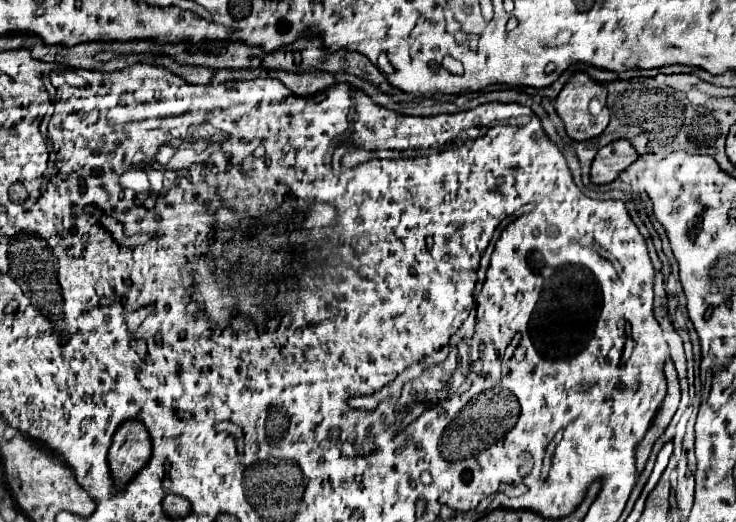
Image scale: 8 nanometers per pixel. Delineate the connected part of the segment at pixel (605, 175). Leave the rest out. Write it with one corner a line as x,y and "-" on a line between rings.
616,140
600,148
592,162
592,182
594,184
614,182
620,176
620,172
626,170
636,158
638,152
634,152
628,140

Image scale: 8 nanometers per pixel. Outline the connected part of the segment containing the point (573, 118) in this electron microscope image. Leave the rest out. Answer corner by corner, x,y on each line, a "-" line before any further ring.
576,72
564,84
562,92
556,100
556,112
564,120
566,132
574,140
588,140
600,136
600,132
608,126
610,114
604,106
600,116
592,116
588,112
590,98
598,96
602,104
606,104
606,88
604,84
592,80
586,72

